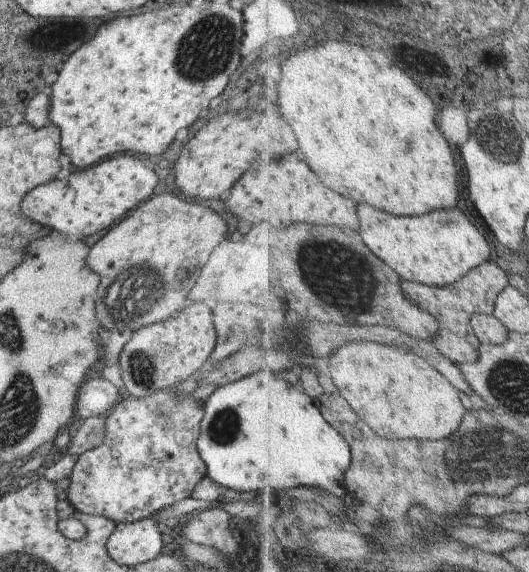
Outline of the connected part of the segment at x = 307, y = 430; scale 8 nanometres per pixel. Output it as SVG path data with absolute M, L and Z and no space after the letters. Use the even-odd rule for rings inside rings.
M284 367L278 370L261 370L251 373L242 379L228 382L222 386L216 387L213 392L202 403L203 415L200 421L200 430L196 439L196 450L205 464L204 475L209 477L217 485L227 487L240 492L260 492L261 490L276 490L284 499L290 489L293 487L317 487L326 490L331 494L341 498L347 496L348 493L344 487L345 473L350 468L351 460L353 460L353 451L350 442L346 440L336 430L323 415L321 406L308 393L305 393L301 387L293 383L285 375Z

